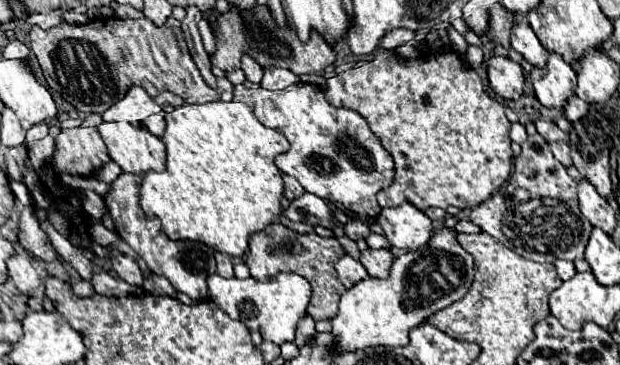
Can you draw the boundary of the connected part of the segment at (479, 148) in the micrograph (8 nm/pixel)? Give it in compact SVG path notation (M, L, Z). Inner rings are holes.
M454 49L430 51L418 59L402 59L400 55L386 51L362 67L336 73L326 83L328 87L324 93L328 103L358 111L394 159L396 177L388 189L380 191L380 207L400 207L410 201L422 211L428 207L446 209L450 205L472 209L508 181L512 171L512 141L508 137L510 121L504 115L502 103L484 91L478 73L468 69Z

